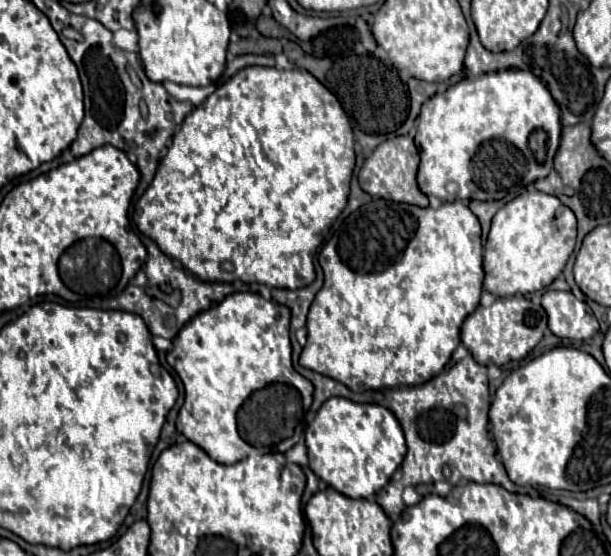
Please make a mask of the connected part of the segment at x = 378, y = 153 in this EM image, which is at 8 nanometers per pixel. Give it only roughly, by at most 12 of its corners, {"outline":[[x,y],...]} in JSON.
{"outline":[[410,137],[388,139],[362,165],[368,195],[428,207]]}

